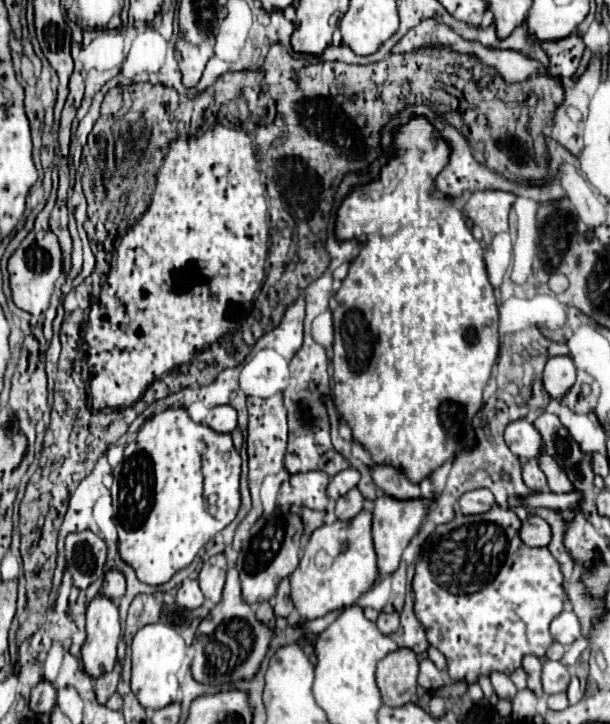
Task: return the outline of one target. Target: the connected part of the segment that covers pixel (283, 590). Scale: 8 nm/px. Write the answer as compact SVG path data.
M284 578L274 596L274 612L276 612L276 616L288 616L292 610L294 610L294 606L290 600L290 580Z

